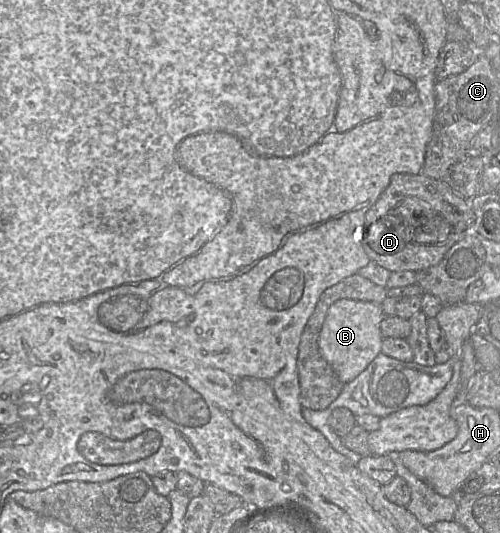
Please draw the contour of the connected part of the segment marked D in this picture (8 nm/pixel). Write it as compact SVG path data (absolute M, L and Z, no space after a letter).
M396 173L366 213L363 248L370 260L390 272L418 272L437 265L455 243L473 231L474 222L475 214L470 201L455 192L446 181L427 177L423 173Z

